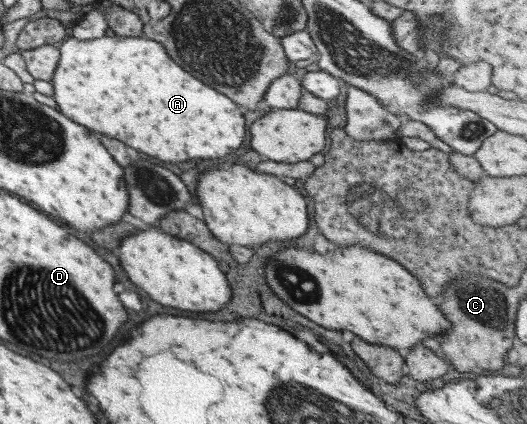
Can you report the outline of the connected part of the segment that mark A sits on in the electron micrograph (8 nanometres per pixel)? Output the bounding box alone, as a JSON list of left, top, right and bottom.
[52,36,245,163]

